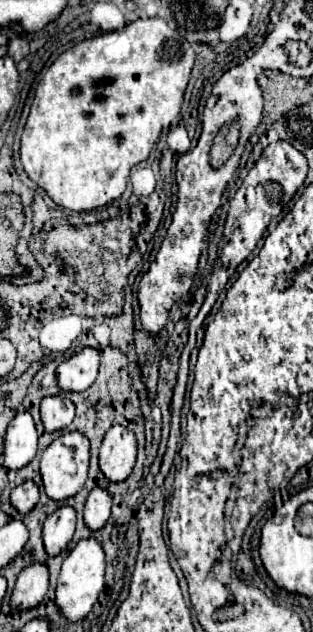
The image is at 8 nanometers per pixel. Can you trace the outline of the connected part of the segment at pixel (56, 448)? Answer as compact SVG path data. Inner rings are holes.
M66 431L58 439L54 439L50 447L42 453L42 461L40 461L40 473L48 497L62 501L76 495L84 487L84 481L88 477L88 463L90 463L90 443L84 433Z

